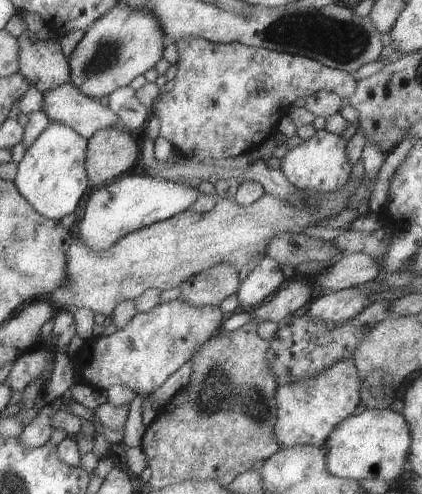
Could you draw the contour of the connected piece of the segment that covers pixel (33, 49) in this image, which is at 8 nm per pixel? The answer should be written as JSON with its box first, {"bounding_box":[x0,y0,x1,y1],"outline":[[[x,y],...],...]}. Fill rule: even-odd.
{"bounding_box":[18,33,70,92],"outline":[[[23,33],[18,37],[19,47],[19,75],[23,76],[31,86],[36,87],[39,92],[60,86],[70,81],[70,65],[68,57],[64,54],[61,44],[52,40],[38,40],[36,43],[29,41],[29,37]]]}

